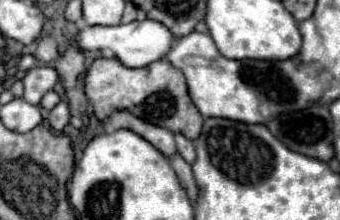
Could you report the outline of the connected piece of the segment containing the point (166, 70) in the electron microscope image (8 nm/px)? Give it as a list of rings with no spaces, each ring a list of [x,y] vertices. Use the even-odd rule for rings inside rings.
[[[114,57],[96,59],[86,73],[84,89],[86,89],[86,95],[92,103],[98,119],[106,119],[116,109],[128,109],[134,115],[138,115],[140,119],[166,127],[172,133],[182,133],[188,139],[198,139],[198,135],[202,131],[204,117],[198,113],[198,109],[194,107],[194,103],[188,95],[186,79],[184,79],[182,71],[178,71],[166,59],[154,61],[140,69],[130,69]]]

